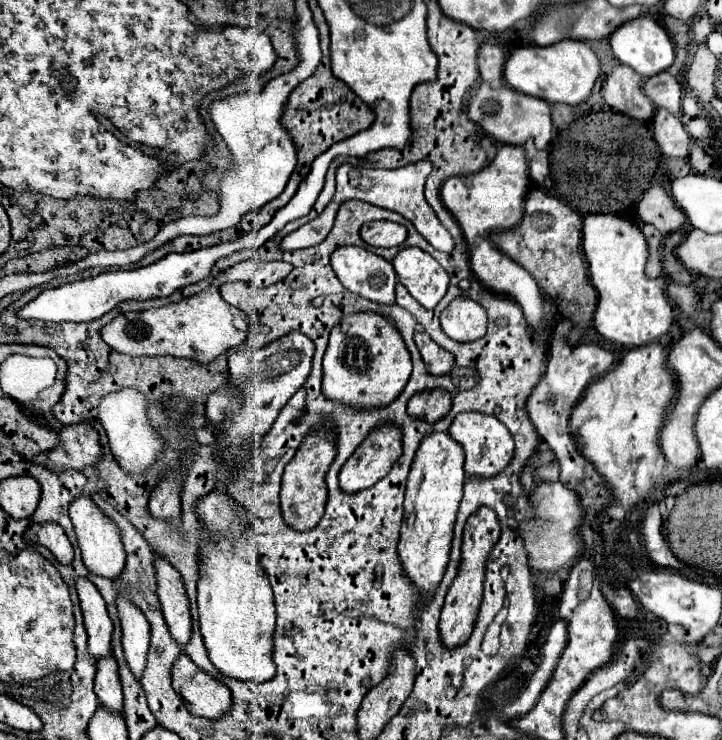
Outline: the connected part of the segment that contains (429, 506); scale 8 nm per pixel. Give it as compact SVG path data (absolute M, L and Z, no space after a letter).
M434 432L420 442L416 452L408 484L406 484L406 518L402 524L402 536L398 544L400 562L404 572L424 592L434 592L448 564L452 530L456 522L458 504L464 488L464 452L450 438L450 434Z

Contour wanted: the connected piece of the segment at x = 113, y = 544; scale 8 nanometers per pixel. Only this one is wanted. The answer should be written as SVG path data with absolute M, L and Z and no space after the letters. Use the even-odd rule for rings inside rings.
M80 496L70 504L70 518L74 524L76 538L78 538L78 544L82 550L82 560L84 560L84 566L88 568L88 572L102 576L102 578L110 578L110 580L118 578L124 570L126 554L124 554L124 546L120 542L116 524L100 512L100 508L92 502L90 496Z

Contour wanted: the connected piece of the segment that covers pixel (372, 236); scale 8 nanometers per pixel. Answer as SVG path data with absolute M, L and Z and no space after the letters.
M368 222L360 228L360 236L366 244L376 246L376 248L392 248L400 246L406 240L406 228L396 222Z

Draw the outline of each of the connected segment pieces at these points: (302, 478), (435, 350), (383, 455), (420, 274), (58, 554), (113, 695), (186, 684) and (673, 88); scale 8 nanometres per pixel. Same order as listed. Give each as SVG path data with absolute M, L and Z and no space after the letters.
M320 430L312 432L304 438L300 450L292 458L292 462L286 466L284 476L282 476L282 492L280 492L280 508L282 508L282 518L290 528L296 528L298 532L312 530L320 518L324 516L324 506L328 500L328 490L324 482L324 474L328 472L328 466L334 460L334 434L330 430Z
M418 332L414 336L414 342L416 342L416 346L422 354L422 360L432 376L450 374L450 370L454 368L454 356L448 350L440 348L426 332Z
M384 424L376 428L342 466L338 476L340 490L348 494L362 492L376 484L376 480L384 478L402 454L400 436L402 434L396 426Z
M402 248L392 266L398 280L424 308L434 308L448 290L446 270L420 248Z
M32 524L24 532L24 540L46 546L60 564L70 564L74 558L72 544L58 524Z
M114 656L98 660L94 692L96 692L102 708L106 708L112 714L122 712L122 686L120 686L118 666L116 666Z
M180 654L180 658L174 662L172 686L192 716L214 722L230 712L230 690L202 672L188 658L188 654Z
M660 72L648 78L644 84L644 92L656 108L666 108L672 114L680 114L682 90L678 80L670 72Z

